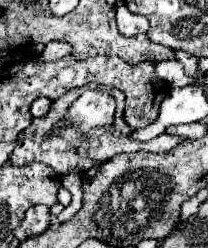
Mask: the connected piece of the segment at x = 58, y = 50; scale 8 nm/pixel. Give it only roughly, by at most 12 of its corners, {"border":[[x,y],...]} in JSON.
{"border":[[52,40],[42,60],[60,60],[70,54],[70,44]]}

